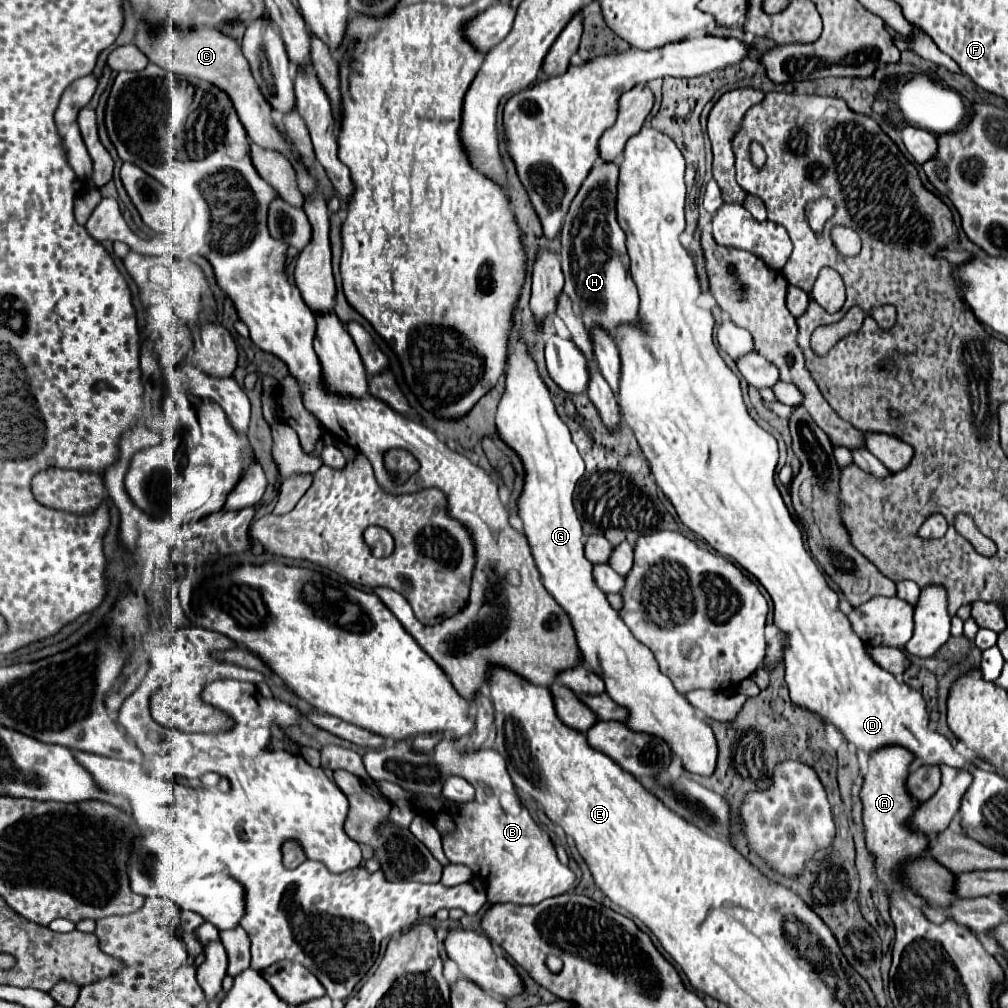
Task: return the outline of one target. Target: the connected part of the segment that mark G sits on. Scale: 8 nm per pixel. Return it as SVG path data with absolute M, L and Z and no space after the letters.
M518 329L510 341L510 359L506 371L506 391L496 413L500 437L522 457L526 485L520 497L518 513L524 521L526 539L532 547L536 567L548 593L572 617L580 651L588 669L596 671L606 683L606 693L628 707L628 725L636 731L656 733L668 745L682 765L698 775L710 775L716 767L716 739L710 725L686 701L674 683L660 671L654 655L626 627L620 613L608 603L606 593L596 585L592 563L584 557L584 533L574 511L574 489L584 475L584 459L572 443L570 431L558 417L550 391L538 375L536 363L526 351Z

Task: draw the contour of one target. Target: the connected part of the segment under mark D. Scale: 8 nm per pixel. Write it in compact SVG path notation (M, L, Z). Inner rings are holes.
M642 127L642 131L626 143L622 153L616 203L620 227L628 237L626 247L632 279L640 293L640 325L622 323L614 335L622 363L618 389L622 419L634 431L658 487L674 505L680 521L702 535L718 553L752 573L770 593L774 601L774 625L788 637L782 657L792 701L834 723L846 735L848 743L854 743L858 749L862 747L866 753L884 745L902 745L926 765L946 763L954 767L954 753L950 753L952 745L928 725L930 717L922 695L906 683L898 683L892 673L872 659L868 645L854 633L848 617L840 611L836 591L828 587L824 572L804 549L802 529L790 517L774 483L778 443L748 415L740 381L728 369L714 345L714 315L700 305L702 287L696 265L680 243L680 235L686 229L684 201L684 157L680 149L658 129Z

